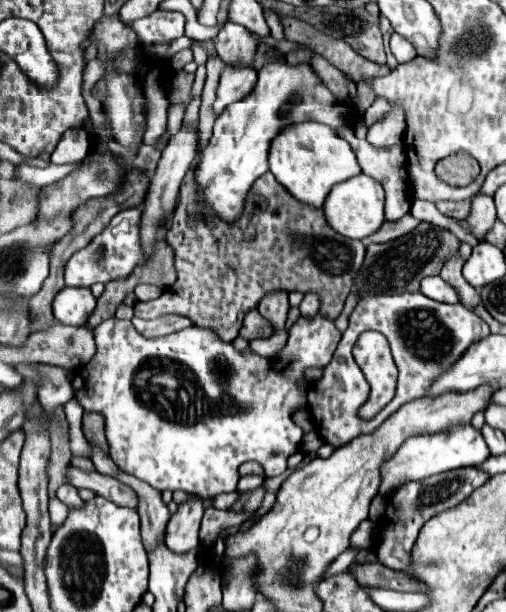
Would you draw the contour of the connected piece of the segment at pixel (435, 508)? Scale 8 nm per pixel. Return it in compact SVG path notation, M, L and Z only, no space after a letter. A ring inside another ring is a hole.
M460 468L450 470L444 474L430 476L426 480L408 482L400 486L392 498L388 498L386 514L384 514L384 526L380 532L380 544L376 546L376 558L380 564L392 568L392 570L406 570L410 564L410 550L416 542L416 536L424 522L428 522L432 516L458 506L462 500L466 500L476 488L480 488L490 476L476 470L476 468ZM392 506L392 508L390 508Z

